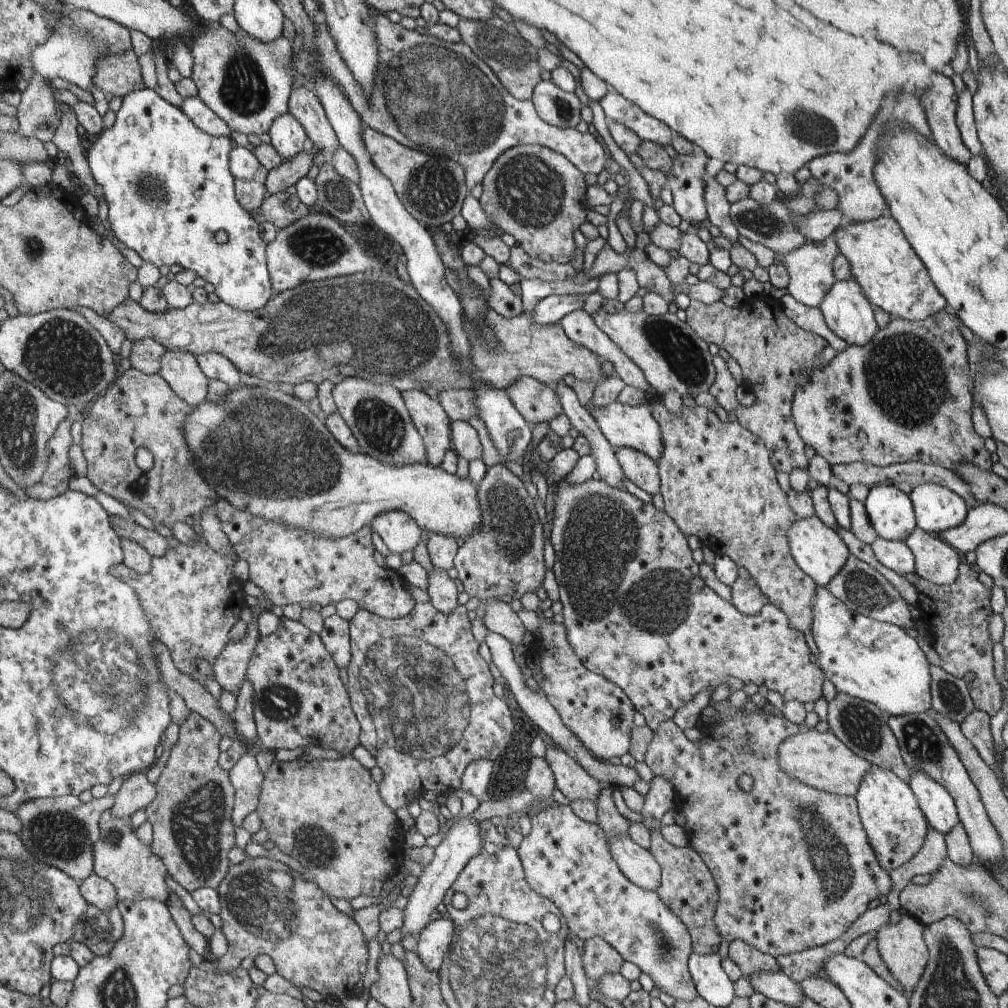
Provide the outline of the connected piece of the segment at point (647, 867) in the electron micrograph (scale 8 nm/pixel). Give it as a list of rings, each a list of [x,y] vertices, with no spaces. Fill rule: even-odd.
[[[629,834],[608,837],[609,851],[626,876],[639,887],[656,891],[661,884],[657,857]]]

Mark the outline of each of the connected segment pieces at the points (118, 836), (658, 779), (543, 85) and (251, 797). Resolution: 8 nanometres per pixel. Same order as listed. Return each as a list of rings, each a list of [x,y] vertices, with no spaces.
[[[110,809],[105,810],[99,820],[101,838],[94,847],[93,872],[117,887],[119,901],[156,899],[167,903],[170,889],[164,879],[168,868],[154,852],[152,844],[144,844],[138,839],[136,829],[130,817],[117,817]]]
[[[654,775],[649,785],[648,798],[640,813],[644,817],[642,823],[652,832],[654,829],[660,829],[663,826],[660,819],[666,810],[674,804],[673,799],[676,792],[673,784],[666,777],[660,775]]]
[[[551,80],[542,81],[533,90],[531,101],[540,117],[552,126],[569,129],[580,122],[583,108],[576,93],[564,92]]]
[[[242,751],[240,759],[230,770],[230,778],[233,786],[237,787],[237,806],[233,819],[240,826],[258,808],[265,774],[260,771],[255,755]]]

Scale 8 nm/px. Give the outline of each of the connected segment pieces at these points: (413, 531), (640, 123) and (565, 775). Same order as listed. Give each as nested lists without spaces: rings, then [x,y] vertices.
[[[406,511],[380,513],[370,524],[393,554],[414,550],[422,540],[421,527]]]
[[[610,89],[600,100],[600,106],[608,121],[614,121],[633,130],[643,141],[664,146],[671,144],[674,132],[665,122],[646,114],[636,103],[614,89]]]
[[[548,747],[545,761],[550,765],[555,785],[572,802],[576,799],[596,801],[601,782],[592,778],[580,764],[562,749]]]

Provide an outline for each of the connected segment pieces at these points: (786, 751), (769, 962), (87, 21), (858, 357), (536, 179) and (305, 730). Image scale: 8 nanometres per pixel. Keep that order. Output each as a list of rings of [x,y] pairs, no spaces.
[[[816,727],[801,730],[785,738],[779,746],[777,759],[781,769],[796,781],[813,789],[840,796],[855,796],[862,777],[871,765],[852,752],[834,733],[823,733]]]
[[[740,939],[730,943],[729,957],[742,969],[743,976],[747,978],[762,971],[780,971],[778,961],[773,955],[763,953],[757,947],[750,947]]]
[[[72,9],[67,15],[62,15],[57,20],[52,36],[32,54],[31,61],[35,74],[42,75],[48,81],[53,78],[62,78],[90,91],[97,74],[99,59],[111,55],[122,55],[131,50],[130,31],[129,28],[108,17],[101,17],[84,9]]]
[[[942,309],[923,321],[909,321],[900,317],[892,317],[891,319],[888,325],[885,328],[879,328],[865,345],[848,345],[844,350],[837,352],[825,367],[806,371],[798,377],[798,386],[793,398],[793,419],[798,434],[805,444],[812,446],[830,466],[864,461],[885,467],[896,463],[920,461],[934,463],[954,472],[960,463],[974,463],[982,470],[992,471],[991,453],[984,445],[985,438],[980,436],[972,425],[975,380],[973,379],[973,367],[968,364],[967,342],[963,334],[960,333],[961,320],[948,309]]]
[[[518,145],[517,147],[508,149],[497,158],[492,168],[485,174],[485,178],[481,184],[483,186],[483,192],[479,199],[480,204],[486,216],[500,231],[512,234],[517,240],[516,244],[520,245],[526,251],[526,254],[529,254],[532,258],[540,259],[544,262],[556,261],[557,263],[568,263],[572,252],[574,252],[574,230],[578,230],[578,226],[582,222],[586,222],[586,182],[584,182],[584,172],[577,166],[574,166],[574,163],[570,162],[570,159],[566,158],[566,155],[542,145]]]
[[[281,618],[281,625],[276,632],[260,636],[253,656],[249,660],[247,680],[253,684],[253,713],[257,725],[257,738],[264,750],[276,752],[280,748],[306,748],[316,745],[323,749],[334,749],[345,755],[352,752],[361,740],[359,720],[356,720],[346,687],[340,680],[337,664],[332,662],[333,655],[325,646],[321,635],[314,634],[300,620]]]

